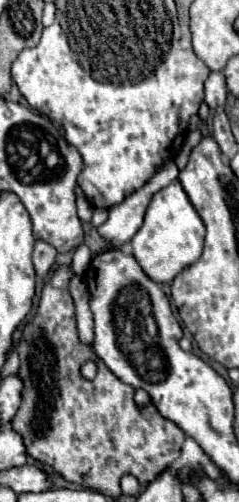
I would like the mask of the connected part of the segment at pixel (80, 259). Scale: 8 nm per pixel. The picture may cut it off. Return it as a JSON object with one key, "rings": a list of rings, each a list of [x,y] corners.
{"rings":[[[81,244],[81,246],[75,250],[75,254],[73,254],[73,264],[71,264],[71,268],[73,268],[73,272],[75,272],[77,276],[81,276],[81,274],[85,272],[85,268],[89,266],[89,262],[91,262],[91,252],[89,252],[89,248],[87,248],[85,244]]]}

